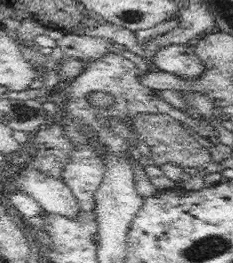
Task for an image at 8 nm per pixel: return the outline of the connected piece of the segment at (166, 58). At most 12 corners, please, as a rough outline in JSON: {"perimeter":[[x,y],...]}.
{"perimeter":[[195,42],[156,49],[152,68],[187,80],[206,67]]}

